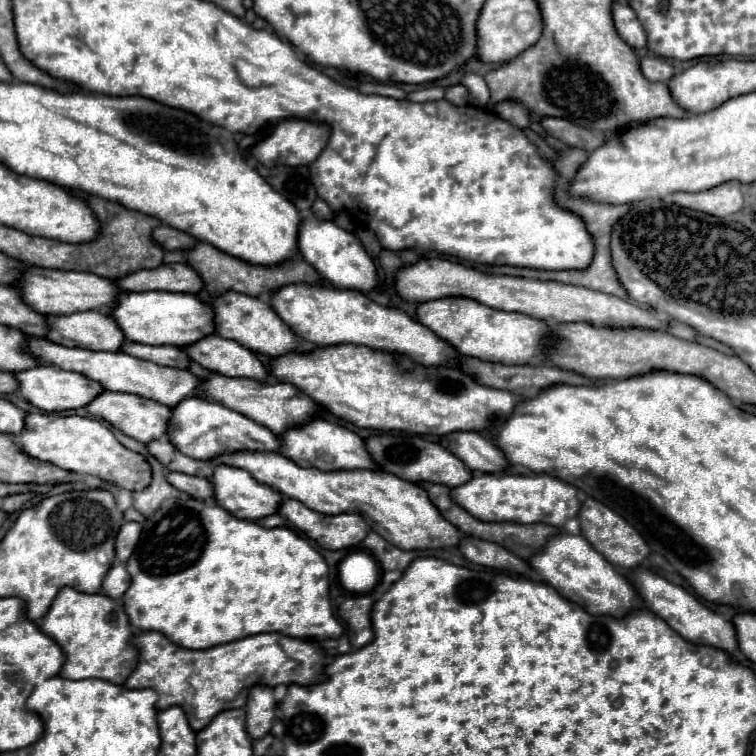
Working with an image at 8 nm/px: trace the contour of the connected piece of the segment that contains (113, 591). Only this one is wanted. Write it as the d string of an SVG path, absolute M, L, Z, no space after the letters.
M114 564L102 582L102 594L116 600L126 592L128 586L130 586L130 576L128 576L124 564Z

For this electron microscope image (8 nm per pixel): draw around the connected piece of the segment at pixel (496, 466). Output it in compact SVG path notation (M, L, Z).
M454 432L440 438L440 442L446 444L446 448L454 452L472 472L504 472L510 466L506 456L498 452L498 446L478 432Z

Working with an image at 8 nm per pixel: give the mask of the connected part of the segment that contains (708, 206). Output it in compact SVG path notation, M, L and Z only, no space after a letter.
M726 182L708 192L698 192L698 194L676 192L674 202L682 208L690 208L690 210L698 210L698 212L724 218L728 214L738 212L744 204L744 198L742 198L738 182Z

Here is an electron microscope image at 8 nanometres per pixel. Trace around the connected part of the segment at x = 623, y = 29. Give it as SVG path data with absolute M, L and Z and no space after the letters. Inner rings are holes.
M614 2L612 18L614 18L614 26L616 26L620 38L626 44L630 44L632 48L646 48L646 44L648 44L646 30L642 28L638 16L634 14L634 10L630 6Z

